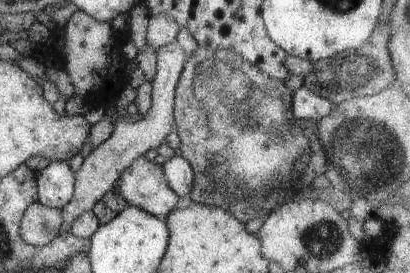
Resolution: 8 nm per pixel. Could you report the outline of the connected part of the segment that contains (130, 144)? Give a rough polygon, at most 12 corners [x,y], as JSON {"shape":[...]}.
{"shape":[[157,51],[152,104],[120,115],[111,137],[74,173],[60,233],[92,210],[127,168],[175,128],[174,98],[188,57]]}

